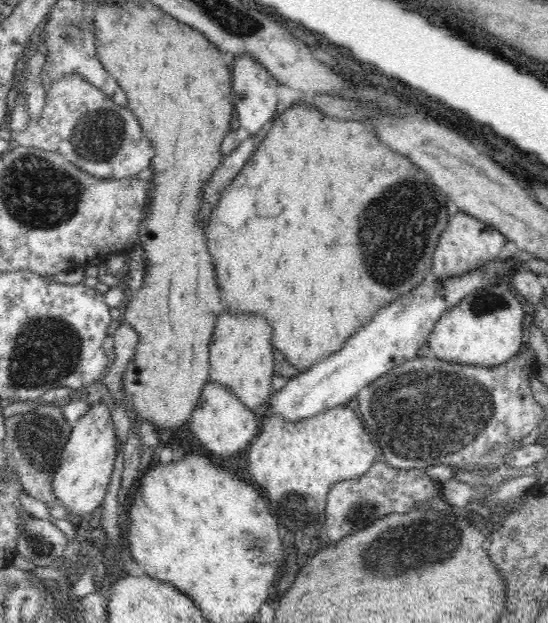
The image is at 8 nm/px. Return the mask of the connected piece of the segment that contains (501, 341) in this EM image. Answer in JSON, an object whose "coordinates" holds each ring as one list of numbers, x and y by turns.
{"coordinates":[[492,282,468,294,458,306,444,313,432,329,428,345,440,360,474,366,500,366,521,350,522,320,524,308,516,294]]}

